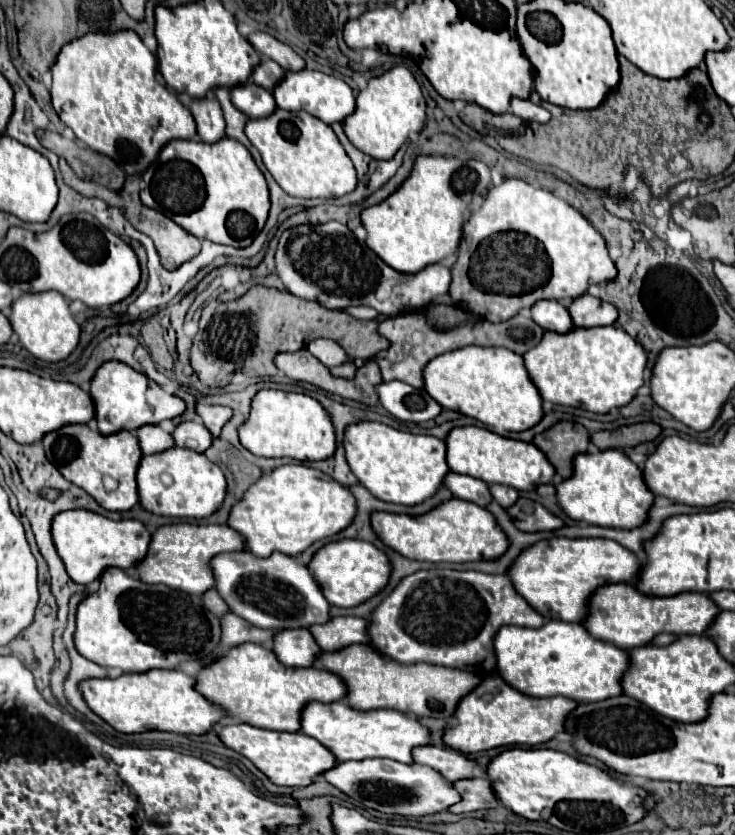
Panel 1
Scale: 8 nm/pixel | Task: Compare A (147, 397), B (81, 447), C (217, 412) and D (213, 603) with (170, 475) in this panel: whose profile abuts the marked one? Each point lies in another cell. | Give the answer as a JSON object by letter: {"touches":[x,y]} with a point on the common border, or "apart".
{"A":"apart","B":{"touches":[136,479]},"C":"apart","D":"apart"}

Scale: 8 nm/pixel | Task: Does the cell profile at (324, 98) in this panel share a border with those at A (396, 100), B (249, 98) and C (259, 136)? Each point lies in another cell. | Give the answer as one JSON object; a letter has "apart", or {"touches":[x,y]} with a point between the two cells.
{"A":{"touches":[353,111]},"B":{"touches":[274,99]},"C":{"touches":[306,112]}}

